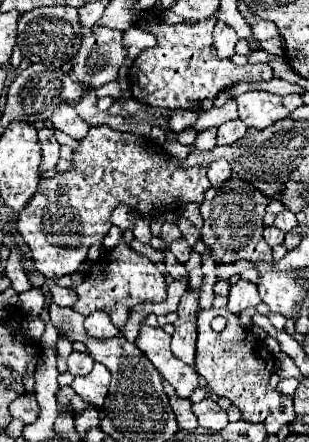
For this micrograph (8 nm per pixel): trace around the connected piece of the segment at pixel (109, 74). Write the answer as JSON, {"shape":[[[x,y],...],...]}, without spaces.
{"shape":[[[96,25],[90,35],[82,37],[72,67],[72,73],[82,85],[94,89],[118,79],[118,71],[128,55],[122,35],[122,31]]]}

